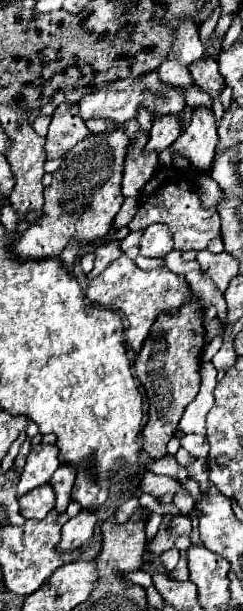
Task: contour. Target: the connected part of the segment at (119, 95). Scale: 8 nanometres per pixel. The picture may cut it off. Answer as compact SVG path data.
M150 72L146 76L140 76L136 80L118 80L98 92L92 92L88 96L82 98L80 102L80 116L84 120L90 120L90 118L106 118L106 120L114 120L114 122L128 122L132 118L136 118L136 108L138 106L146 106L148 112L158 112L158 114L176 114L176 116L184 116L184 108L186 108L186 102L184 102L184 96L178 88L172 88L172 86L166 86L158 80L156 72Z

